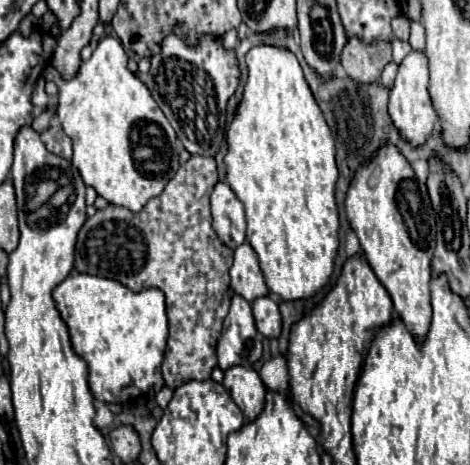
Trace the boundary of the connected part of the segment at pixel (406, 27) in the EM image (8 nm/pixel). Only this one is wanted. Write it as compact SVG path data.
M396 17L396 21L392 21L392 27L394 27L394 33L400 41L408 41L410 37L410 21L406 17Z

